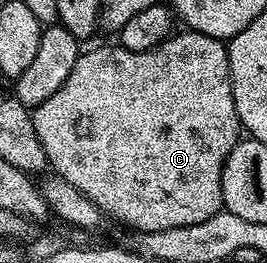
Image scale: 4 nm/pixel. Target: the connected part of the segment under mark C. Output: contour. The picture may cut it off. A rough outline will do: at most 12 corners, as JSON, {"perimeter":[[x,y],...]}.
{"perimeter":[[225,40],[81,54],[46,164],[139,234],[223,212]]}

